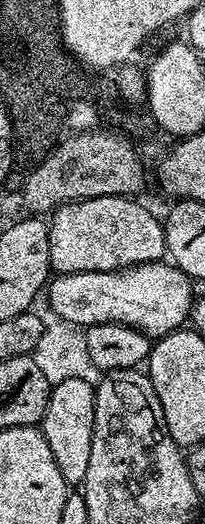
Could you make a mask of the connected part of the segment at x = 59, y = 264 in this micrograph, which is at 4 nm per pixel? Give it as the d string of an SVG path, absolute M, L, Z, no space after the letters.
M98 196L88 200L72 200L70 204L62 204L56 208L49 220L47 233L49 234L49 258L51 259L52 269L59 274L73 274L74 272L112 272L118 268L128 268L134 264L144 264L154 260L164 259L167 251L167 233L162 219L159 220L143 204L138 204L138 199L130 196Z

